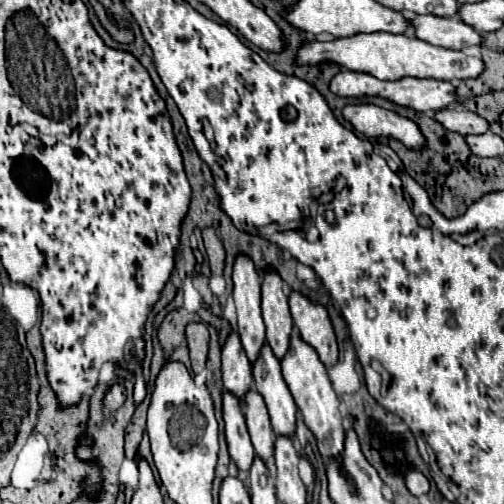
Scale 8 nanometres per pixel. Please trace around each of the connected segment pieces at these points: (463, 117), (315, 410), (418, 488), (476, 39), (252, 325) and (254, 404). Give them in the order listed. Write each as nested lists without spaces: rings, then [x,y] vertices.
[[[449,107],[435,111],[435,121],[439,121],[445,129],[455,131],[459,135],[471,135],[471,133],[485,133],[489,129],[487,121],[473,111],[467,111],[463,107]]]
[[[293,331],[293,335],[291,335],[291,343],[289,343],[287,355],[281,359],[281,367],[283,367],[283,379],[291,391],[297,407],[303,413],[303,421],[317,439],[319,453],[323,457],[337,457],[343,449],[343,439],[345,439],[343,419],[339,415],[339,397],[335,395],[335,391],[331,387],[327,367],[321,363],[317,351],[311,345],[303,343],[303,339],[297,331]]]
[[[409,471],[409,477],[405,477],[405,483],[415,497],[429,493],[429,479],[421,471]]]
[[[415,15],[413,19],[409,19],[409,23],[417,39],[437,47],[463,51],[481,43],[481,35],[473,27],[465,25],[459,17],[449,19],[437,15]]]
[[[239,253],[233,261],[233,299],[237,305],[237,331],[249,361],[255,361],[265,343],[261,317],[261,277],[249,255]]]
[[[255,389],[247,391],[245,419],[247,419],[247,429],[251,435],[251,443],[255,447],[255,453],[267,463],[267,459],[273,455],[275,431],[269,423],[269,415],[267,415],[267,407],[263,403],[263,397]]]

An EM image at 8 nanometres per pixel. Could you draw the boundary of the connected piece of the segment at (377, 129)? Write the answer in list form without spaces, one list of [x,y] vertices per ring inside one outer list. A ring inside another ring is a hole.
[[[371,103],[345,105],[343,117],[367,137],[393,137],[413,149],[419,149],[425,143],[419,127],[411,119],[405,119]]]

